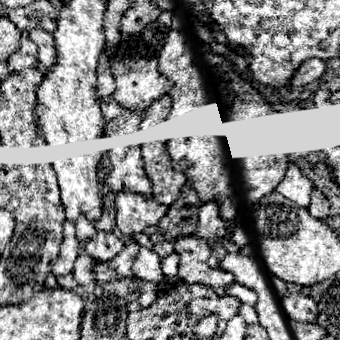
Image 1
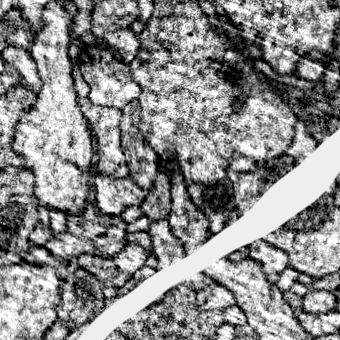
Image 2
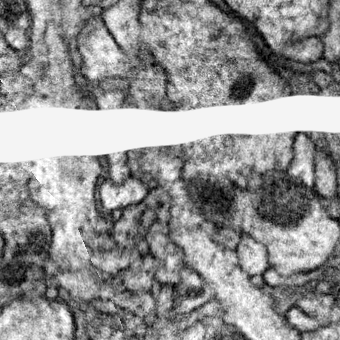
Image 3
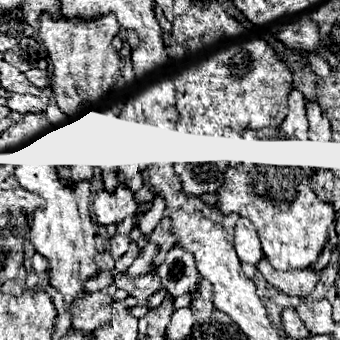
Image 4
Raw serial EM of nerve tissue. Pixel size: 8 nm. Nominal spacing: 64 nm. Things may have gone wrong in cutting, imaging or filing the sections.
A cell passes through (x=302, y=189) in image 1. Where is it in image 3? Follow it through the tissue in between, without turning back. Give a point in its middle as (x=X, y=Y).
(x=303, y=167)

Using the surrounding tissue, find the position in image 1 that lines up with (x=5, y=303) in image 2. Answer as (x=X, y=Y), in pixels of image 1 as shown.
(x=22, y=333)

